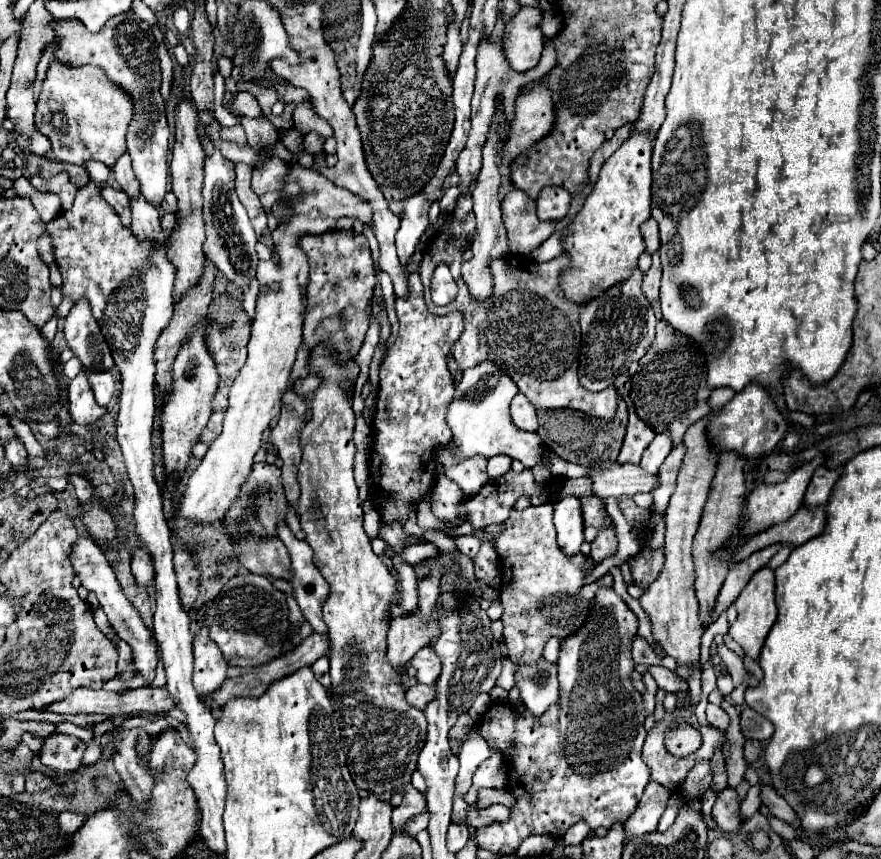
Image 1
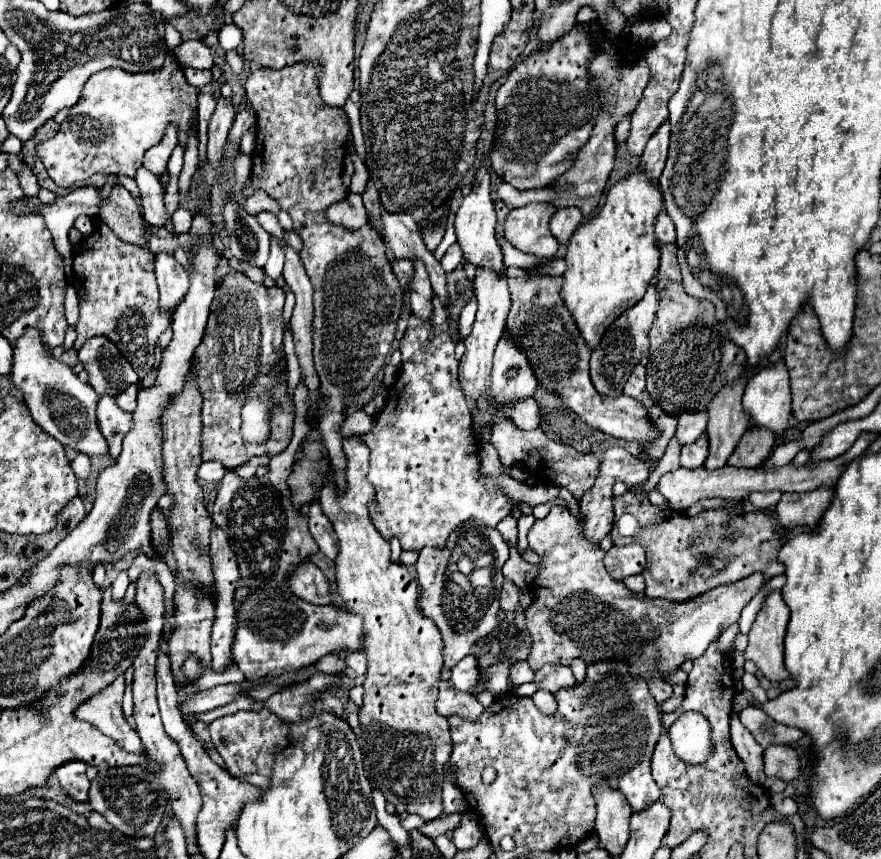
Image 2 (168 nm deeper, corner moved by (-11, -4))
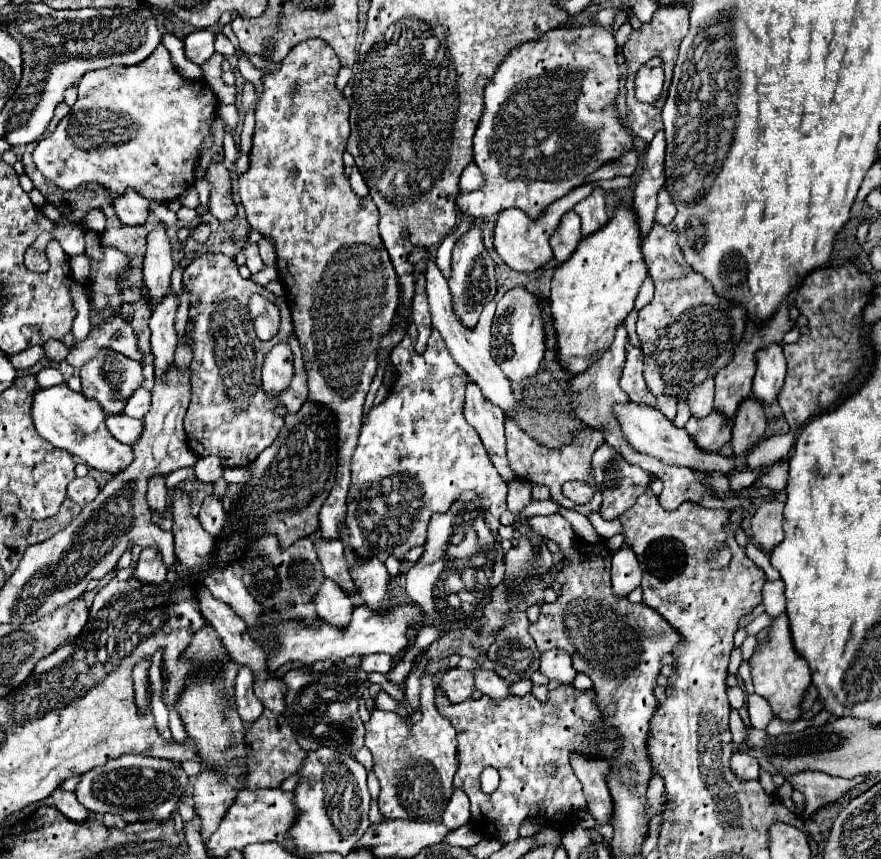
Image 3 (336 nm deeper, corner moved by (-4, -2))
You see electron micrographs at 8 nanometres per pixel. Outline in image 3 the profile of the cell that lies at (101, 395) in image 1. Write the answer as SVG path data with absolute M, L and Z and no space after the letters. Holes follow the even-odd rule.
M143 382L125 402L123 414L131 416L131 418L141 418L145 416L145 410L149 410L149 392L151 392L151 382Z

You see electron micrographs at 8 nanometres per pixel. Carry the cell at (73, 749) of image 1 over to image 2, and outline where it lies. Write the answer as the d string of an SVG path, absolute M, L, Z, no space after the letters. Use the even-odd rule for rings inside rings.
M66 762L56 770L60 788L68 798L74 802L88 802L88 788L90 780L86 778L86 764L84 762Z

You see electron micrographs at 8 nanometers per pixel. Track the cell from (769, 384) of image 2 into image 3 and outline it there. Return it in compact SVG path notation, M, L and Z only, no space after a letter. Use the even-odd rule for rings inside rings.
M771 344L769 348L765 348L765 352L761 352L761 356L757 356L753 398L763 406L771 406L785 384L785 374L787 374L787 364L783 350L779 344Z

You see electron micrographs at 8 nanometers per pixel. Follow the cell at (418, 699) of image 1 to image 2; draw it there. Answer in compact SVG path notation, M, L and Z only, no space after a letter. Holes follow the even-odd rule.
M440 682L440 694L438 694L436 708L442 716L458 714L466 720L476 720L484 712L484 706L470 692L452 690L450 682Z

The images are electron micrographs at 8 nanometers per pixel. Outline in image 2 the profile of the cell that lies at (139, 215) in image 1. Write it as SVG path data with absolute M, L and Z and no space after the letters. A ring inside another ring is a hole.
M162 252L156 256L156 278L160 288L160 310L172 314L180 298L188 292L188 272L176 258Z

